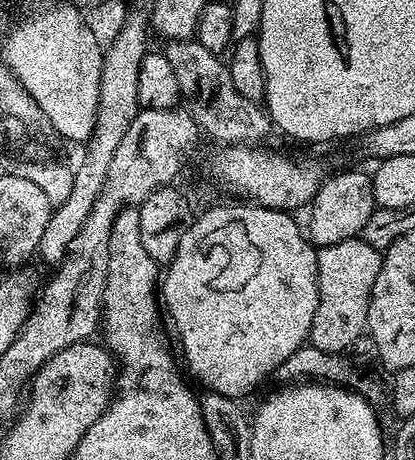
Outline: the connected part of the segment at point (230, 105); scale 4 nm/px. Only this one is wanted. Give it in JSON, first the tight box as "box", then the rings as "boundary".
{"box":[161,40,273,145],"boundary":[[[175,40],[168,41],[164,44],[161,51],[168,63],[172,66],[175,72],[176,82],[179,83],[181,97],[187,99],[187,108],[192,118],[195,119],[198,128],[205,134],[205,132],[213,137],[217,142],[223,145],[226,144],[241,144],[241,145],[259,145],[267,138],[269,131],[273,129],[272,122],[266,110],[253,100],[244,99],[239,91],[235,90],[235,85],[231,80],[228,64],[218,55],[199,44],[197,40]]]}

